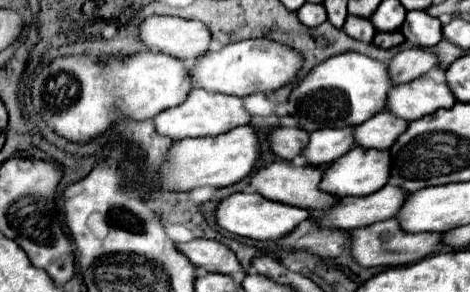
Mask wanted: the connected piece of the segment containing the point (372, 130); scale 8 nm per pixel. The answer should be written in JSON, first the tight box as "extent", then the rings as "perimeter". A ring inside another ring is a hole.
{"extent":[354,111,408,149],"perimeter":[[[382,111],[354,127],[354,141],[358,141],[358,145],[364,149],[390,149],[390,145],[406,127],[408,121]]]}

